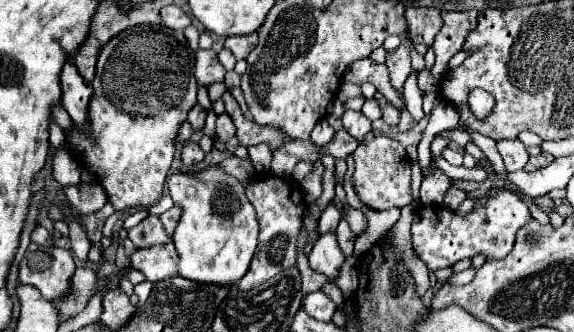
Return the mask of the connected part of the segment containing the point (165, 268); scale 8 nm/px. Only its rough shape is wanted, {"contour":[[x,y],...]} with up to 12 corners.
{"contour":[[173,242],[139,248],[131,268],[149,282],[177,276]]}

